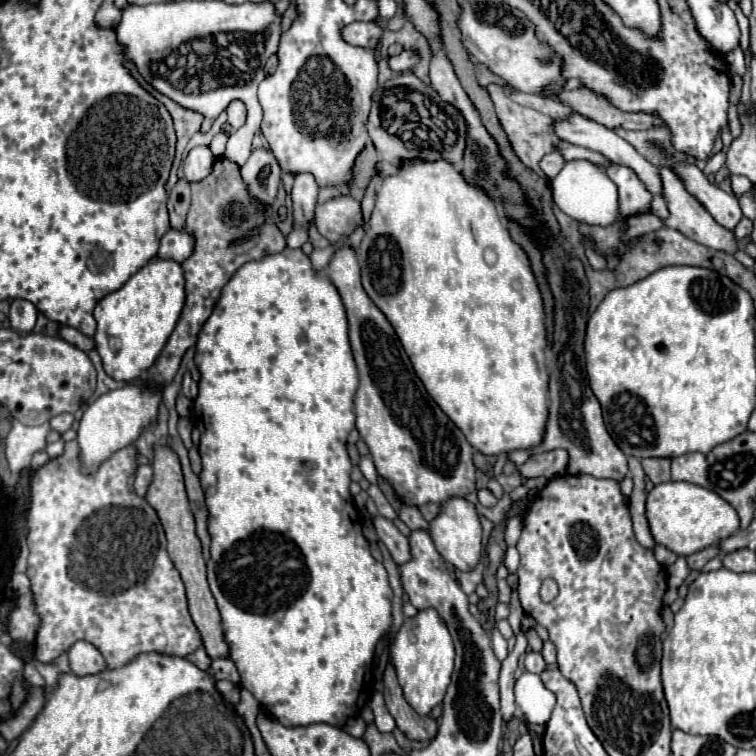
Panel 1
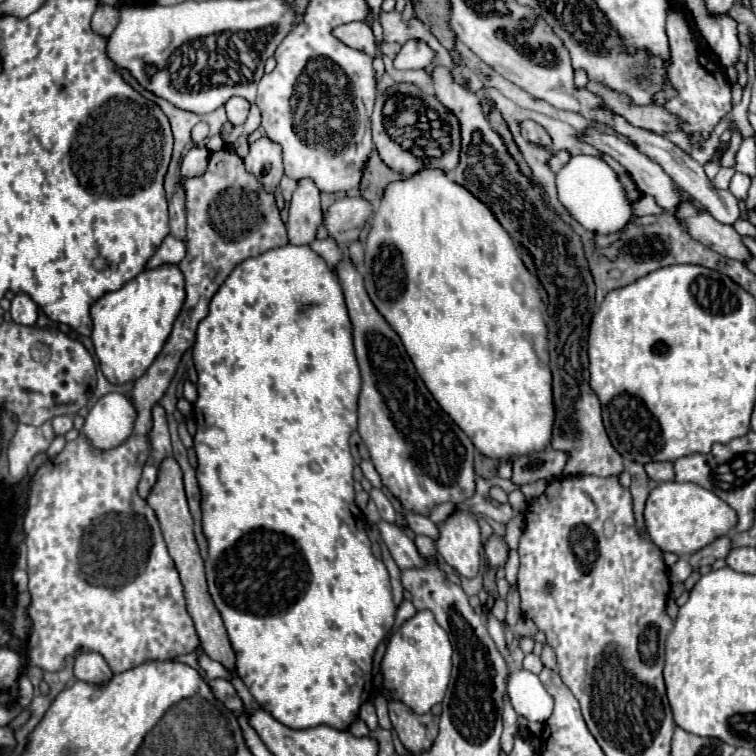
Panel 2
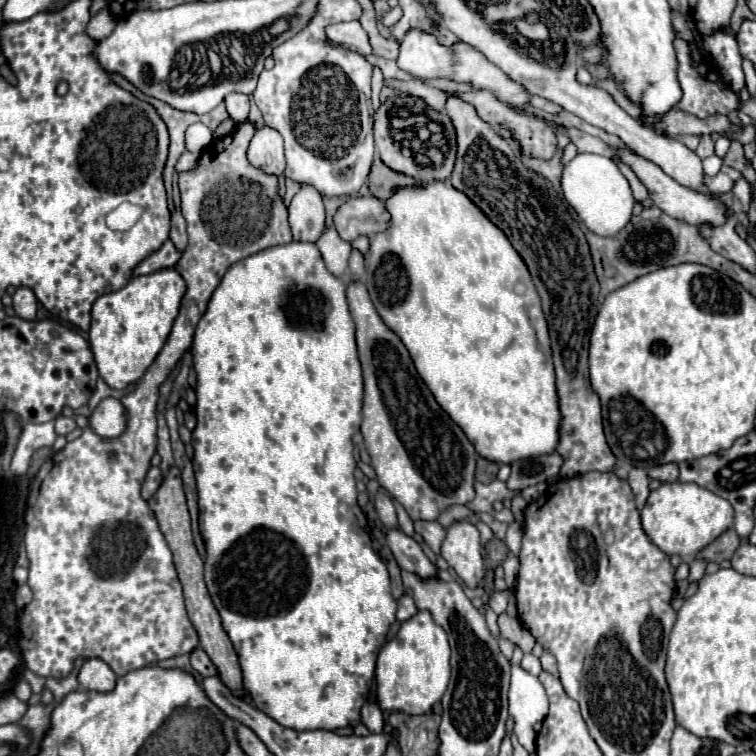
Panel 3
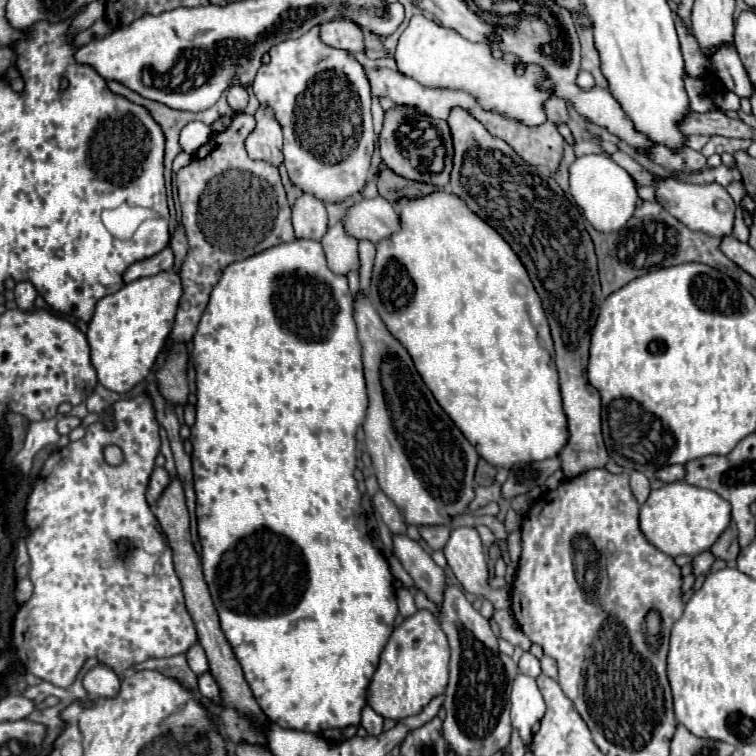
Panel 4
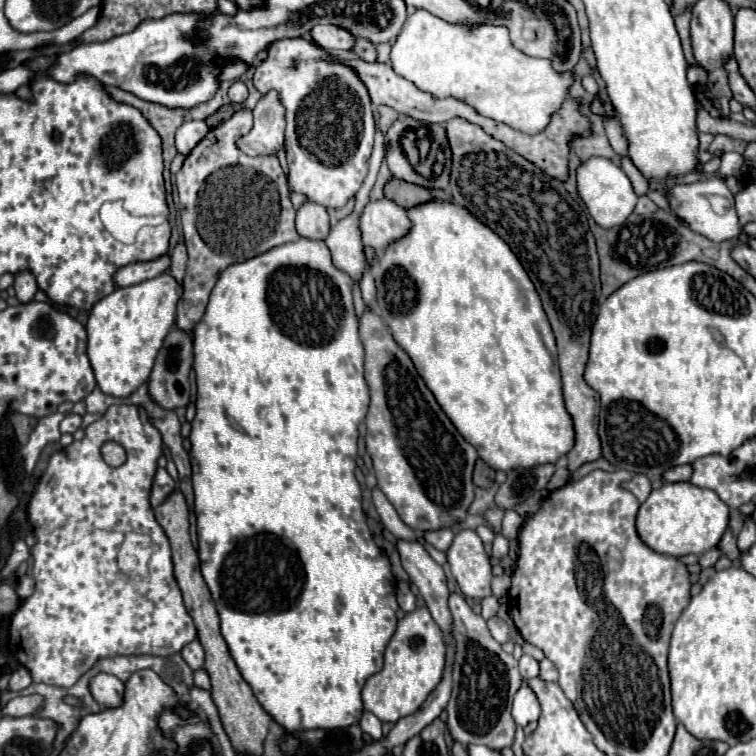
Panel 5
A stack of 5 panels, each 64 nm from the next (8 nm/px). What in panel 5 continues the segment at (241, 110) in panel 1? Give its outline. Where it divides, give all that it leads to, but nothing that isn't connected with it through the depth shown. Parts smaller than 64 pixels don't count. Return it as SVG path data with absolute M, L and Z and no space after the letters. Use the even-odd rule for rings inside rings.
M242 80L234 82L234 84L230 86L230 90L228 90L228 98L230 98L232 104L242 104L242 102L248 98L248 88L246 88L246 84L244 84Z

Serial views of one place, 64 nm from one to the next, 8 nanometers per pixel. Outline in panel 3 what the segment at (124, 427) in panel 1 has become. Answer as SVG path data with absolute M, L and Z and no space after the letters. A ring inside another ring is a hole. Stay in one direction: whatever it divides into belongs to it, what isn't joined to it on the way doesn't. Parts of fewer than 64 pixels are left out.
M114 398L102 400L92 412L90 428L104 438L120 436L124 432L124 408L120 408L120 402Z

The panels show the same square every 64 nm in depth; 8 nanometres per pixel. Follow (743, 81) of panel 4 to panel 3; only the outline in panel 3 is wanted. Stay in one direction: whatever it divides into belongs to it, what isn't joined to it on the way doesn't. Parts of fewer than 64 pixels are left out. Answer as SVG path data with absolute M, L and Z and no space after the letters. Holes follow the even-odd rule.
M720 30L712 36L702 38L700 42L702 42L702 48L706 50L706 54L716 62L724 82L734 92L742 92L746 88L746 80L744 80L742 58L740 58L734 34L730 30Z

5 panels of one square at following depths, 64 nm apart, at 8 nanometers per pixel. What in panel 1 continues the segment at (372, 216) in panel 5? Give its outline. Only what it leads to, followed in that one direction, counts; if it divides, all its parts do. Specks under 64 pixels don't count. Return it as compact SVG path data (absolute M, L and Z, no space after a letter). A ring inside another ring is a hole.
M352 196L332 198L316 206L314 224L318 232L332 244L346 240L362 222L362 206Z

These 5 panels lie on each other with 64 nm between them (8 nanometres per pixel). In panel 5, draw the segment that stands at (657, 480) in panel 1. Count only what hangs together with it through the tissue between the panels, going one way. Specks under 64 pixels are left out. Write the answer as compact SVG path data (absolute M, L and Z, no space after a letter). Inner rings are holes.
M690 464L676 466L676 468L670 468L668 472L664 472L666 482L688 482L690 476L692 476L692 466Z

